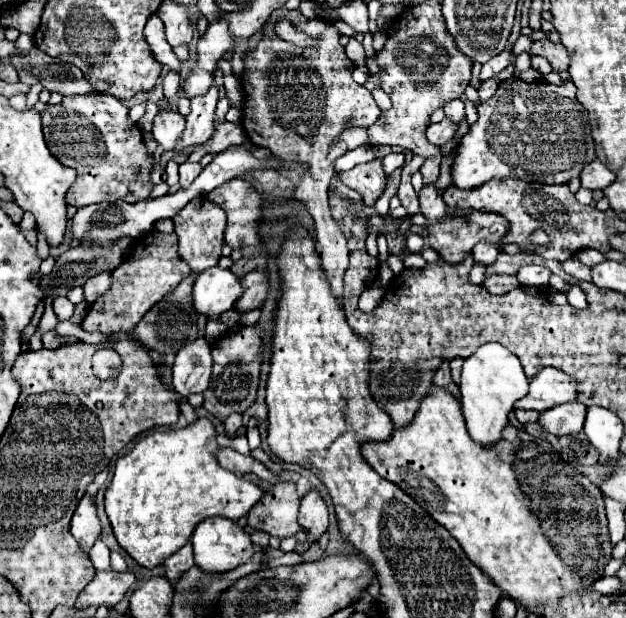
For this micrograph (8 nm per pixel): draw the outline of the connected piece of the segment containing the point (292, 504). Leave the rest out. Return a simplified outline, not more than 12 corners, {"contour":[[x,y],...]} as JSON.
{"contour":[[280,481],[250,509],[248,525],[282,539],[298,525],[296,485]]}

